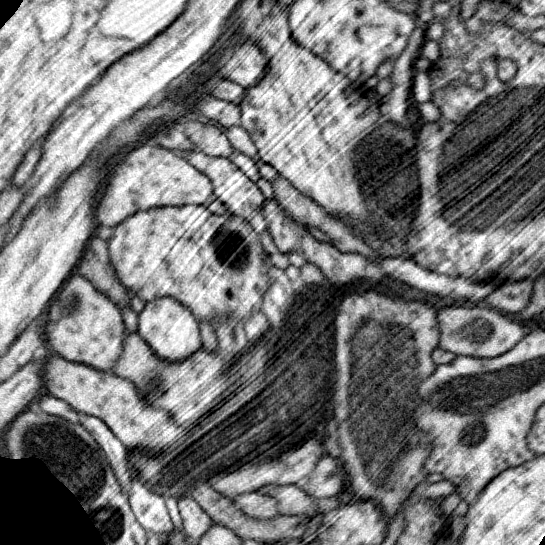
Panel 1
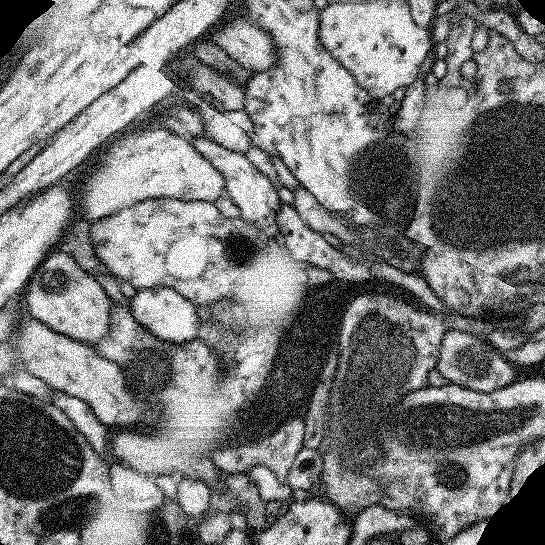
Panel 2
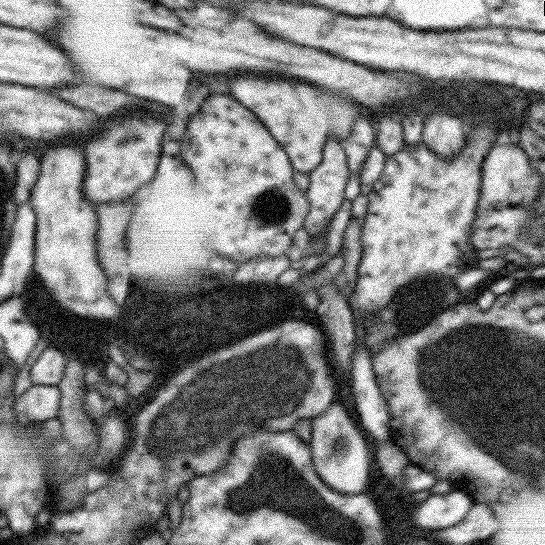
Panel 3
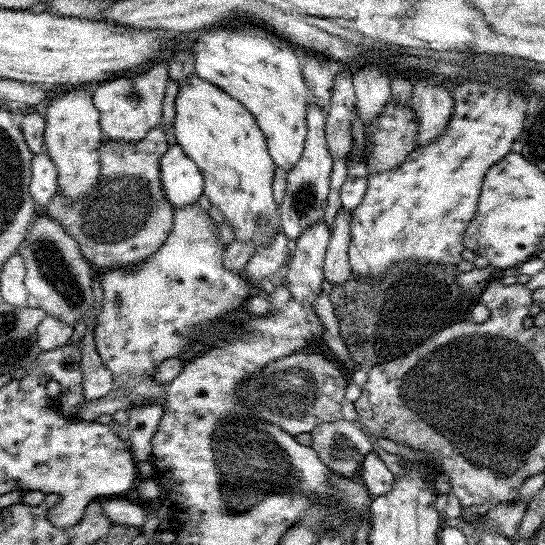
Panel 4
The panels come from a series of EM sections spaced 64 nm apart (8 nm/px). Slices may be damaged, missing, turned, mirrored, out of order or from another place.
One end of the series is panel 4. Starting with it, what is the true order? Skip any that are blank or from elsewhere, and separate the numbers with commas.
4, 2, 1, 3

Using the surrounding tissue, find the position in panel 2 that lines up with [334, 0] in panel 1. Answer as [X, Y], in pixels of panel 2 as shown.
[368, 19]

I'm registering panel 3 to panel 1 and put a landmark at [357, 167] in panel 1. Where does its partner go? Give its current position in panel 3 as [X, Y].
[410, 273]

